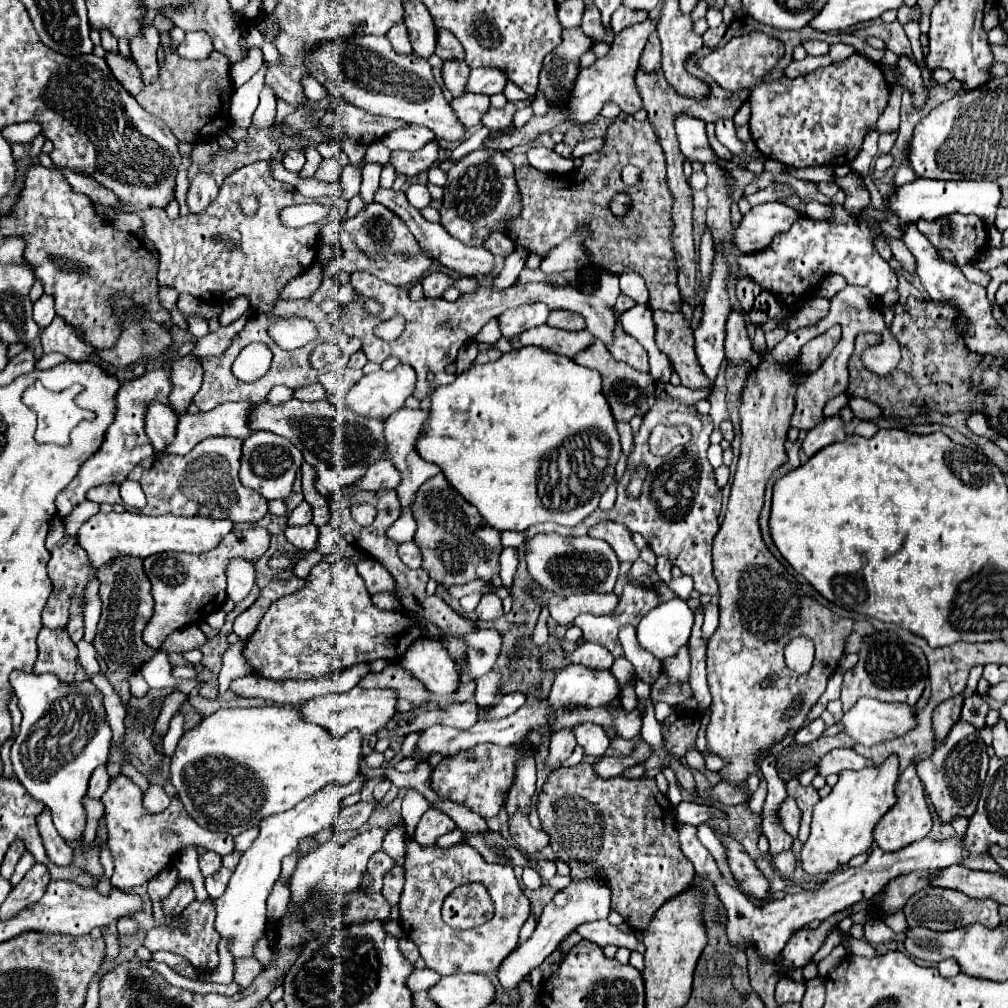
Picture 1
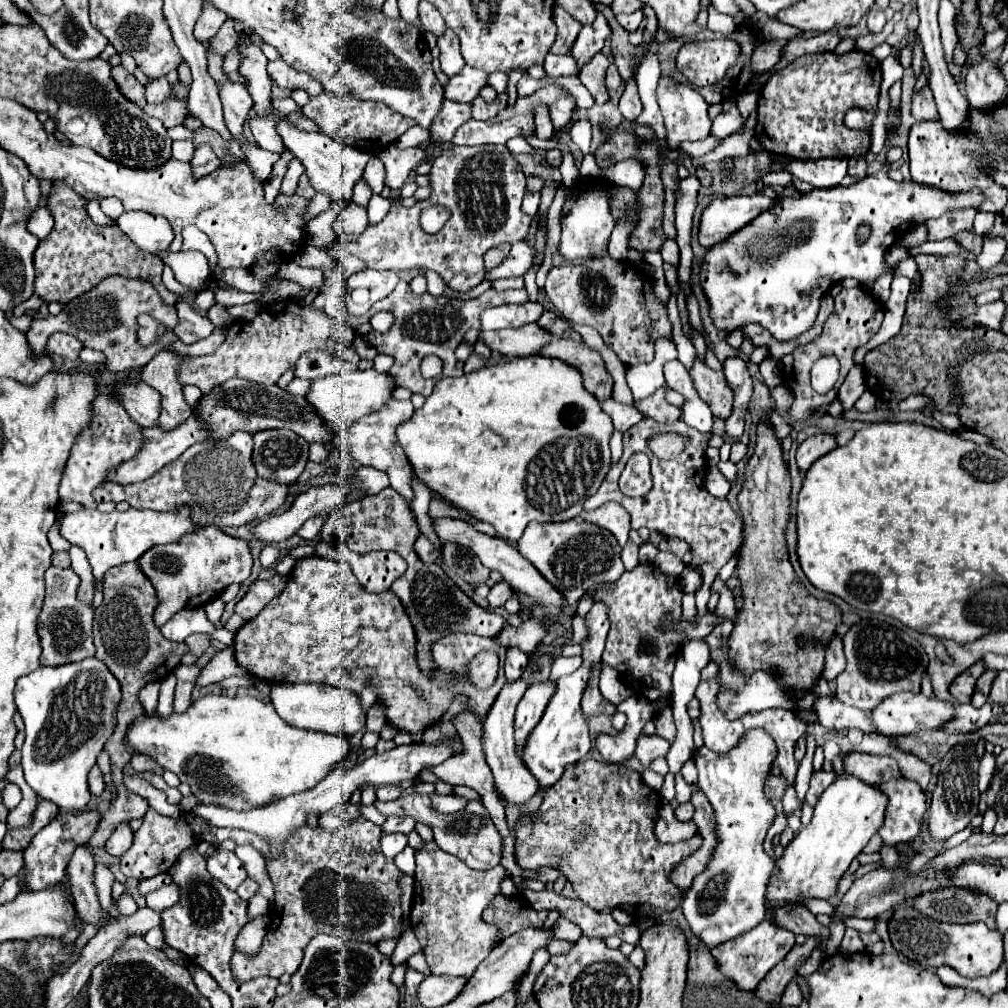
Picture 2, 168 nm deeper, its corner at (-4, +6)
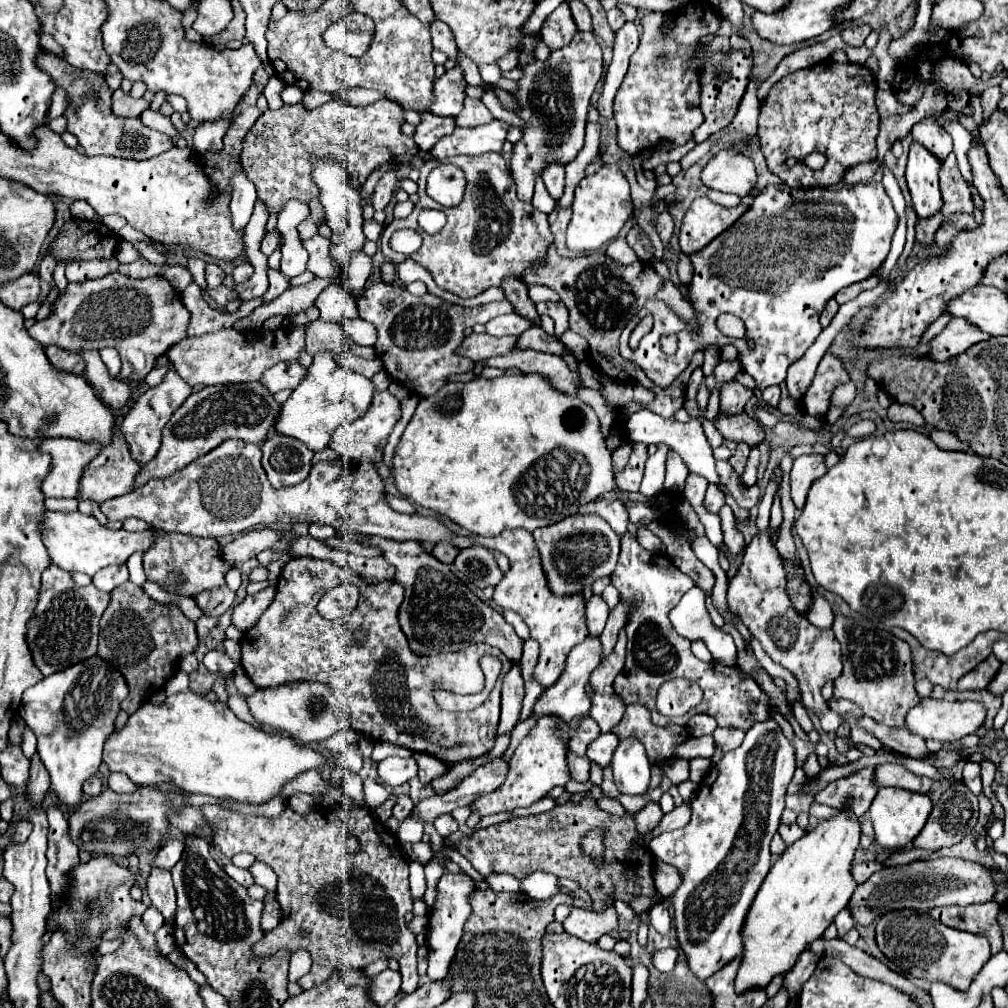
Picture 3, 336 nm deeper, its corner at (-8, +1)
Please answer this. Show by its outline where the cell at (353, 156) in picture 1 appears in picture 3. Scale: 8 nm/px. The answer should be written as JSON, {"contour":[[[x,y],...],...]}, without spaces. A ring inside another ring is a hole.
{"contour":[[[367,220],[367,222],[363,224],[363,232],[365,232],[367,240],[371,240],[371,242],[377,242],[377,240],[379,240],[381,230],[383,230],[383,226],[377,224],[375,220]]]}

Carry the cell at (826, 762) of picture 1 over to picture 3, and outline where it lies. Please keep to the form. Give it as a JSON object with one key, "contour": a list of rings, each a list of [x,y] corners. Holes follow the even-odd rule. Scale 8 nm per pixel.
{"contour":[[[887,762],[875,770],[875,782],[877,782],[877,786],[897,786],[903,790],[919,792],[919,794],[927,794],[933,784],[929,778],[915,776],[905,766],[891,764],[891,762]]]}

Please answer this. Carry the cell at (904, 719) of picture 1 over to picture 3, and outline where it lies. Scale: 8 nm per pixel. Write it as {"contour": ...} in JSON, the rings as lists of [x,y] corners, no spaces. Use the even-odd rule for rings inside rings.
{"contour":[[[923,700],[909,710],[907,728],[923,738],[953,742],[975,734],[983,726],[985,714],[987,710],[979,702]]]}

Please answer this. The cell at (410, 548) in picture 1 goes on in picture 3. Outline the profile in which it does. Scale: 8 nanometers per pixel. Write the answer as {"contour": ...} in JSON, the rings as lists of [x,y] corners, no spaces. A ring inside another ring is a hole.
{"contour":[[[439,542],[435,548],[433,548],[433,554],[443,562],[443,564],[451,564],[455,560],[455,556],[459,554],[459,548],[453,546],[453,544],[447,544],[447,542]]]}

